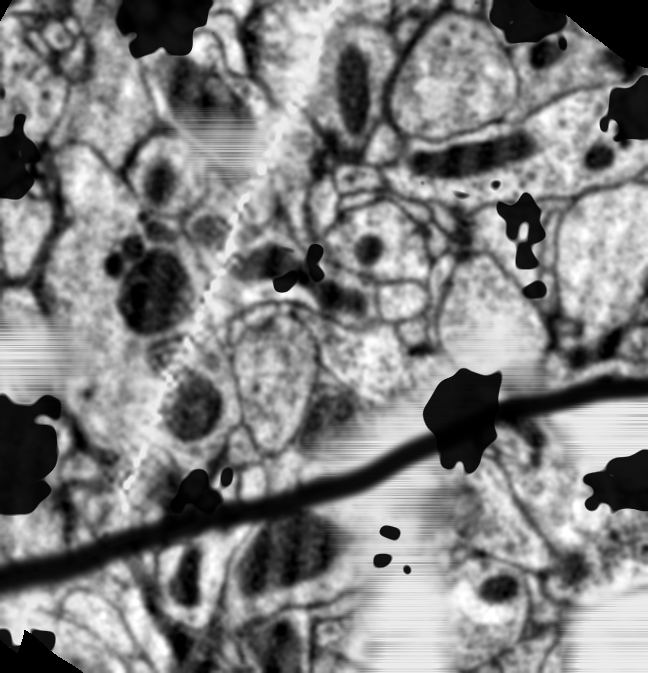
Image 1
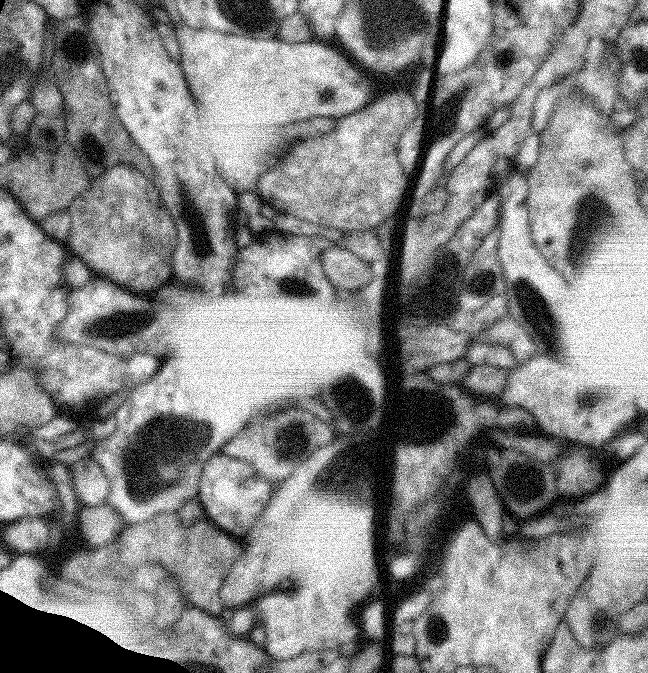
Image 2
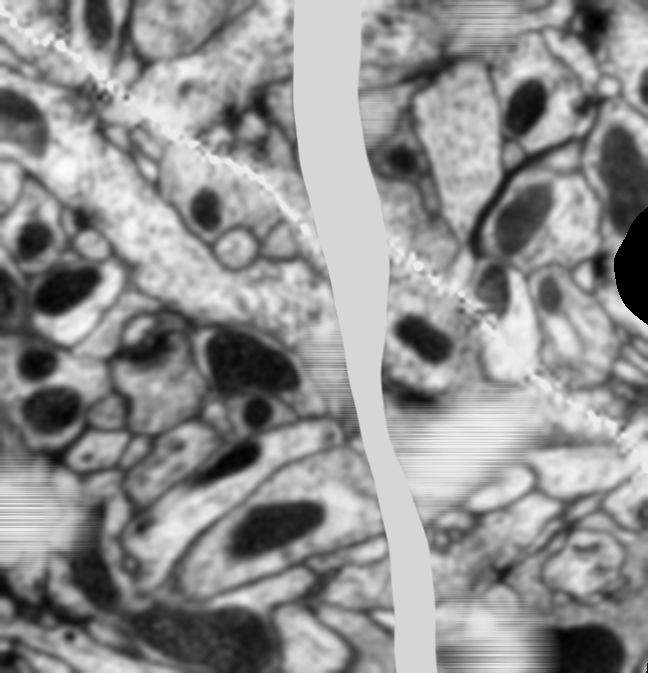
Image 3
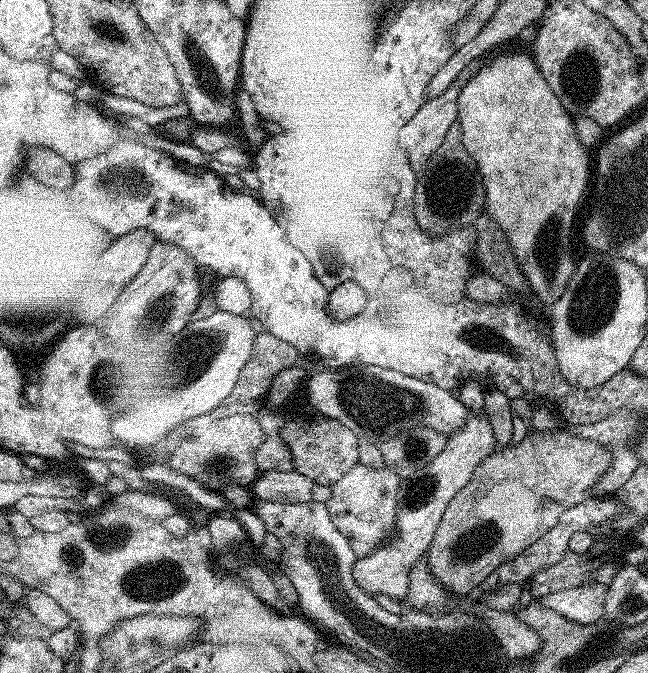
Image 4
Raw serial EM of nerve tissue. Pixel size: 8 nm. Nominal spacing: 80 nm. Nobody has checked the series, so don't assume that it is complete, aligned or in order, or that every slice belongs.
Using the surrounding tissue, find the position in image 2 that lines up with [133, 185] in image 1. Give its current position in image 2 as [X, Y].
[250, 525]

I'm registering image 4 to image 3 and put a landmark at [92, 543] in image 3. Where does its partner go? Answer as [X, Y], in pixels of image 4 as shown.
[333, 572]

